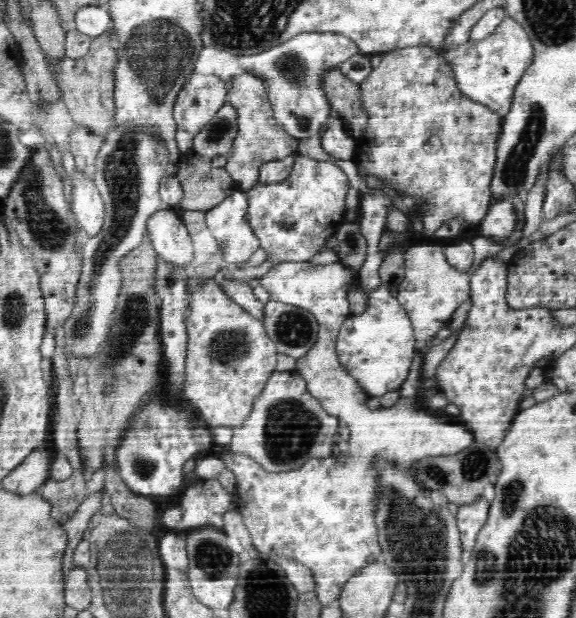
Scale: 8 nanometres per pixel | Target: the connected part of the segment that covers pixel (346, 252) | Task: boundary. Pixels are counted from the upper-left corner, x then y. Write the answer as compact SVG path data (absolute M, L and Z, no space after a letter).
M346 221L336 232L338 261L348 265L358 278L367 256L367 242L357 221Z

